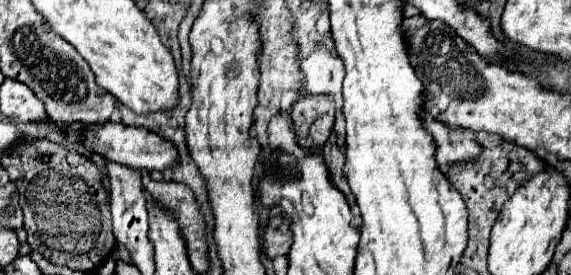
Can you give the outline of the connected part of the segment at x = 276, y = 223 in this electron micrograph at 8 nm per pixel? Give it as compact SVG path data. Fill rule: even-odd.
M275 216L267 222L265 232L263 232L263 246L265 246L265 254L267 258L275 258L281 254L287 254L291 248L291 232L289 232L289 224L287 220L283 220L281 216Z

